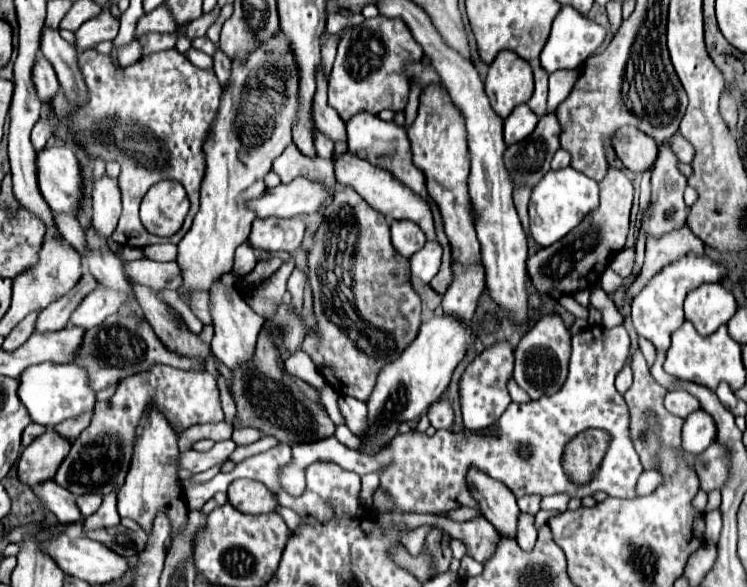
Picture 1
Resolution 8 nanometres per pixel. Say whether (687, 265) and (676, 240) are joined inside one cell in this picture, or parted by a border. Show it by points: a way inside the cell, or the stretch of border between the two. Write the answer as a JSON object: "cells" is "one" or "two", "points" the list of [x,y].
{"cells":"two","points":[[640,293],[640,290],[649,282],[649,279],[659,273],[668,262],[676,261],[676,258],[690,252],[698,253],[699,255],[704,254]]}

